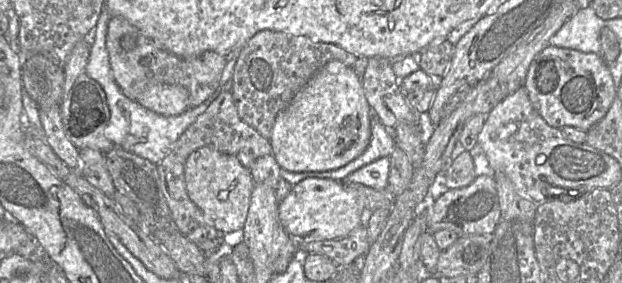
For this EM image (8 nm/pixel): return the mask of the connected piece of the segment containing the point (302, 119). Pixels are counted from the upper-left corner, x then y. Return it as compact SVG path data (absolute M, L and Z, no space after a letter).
M331 60L318 69L276 117L269 139L281 169L322 172L338 169L361 155L371 138L369 105L354 69Z

